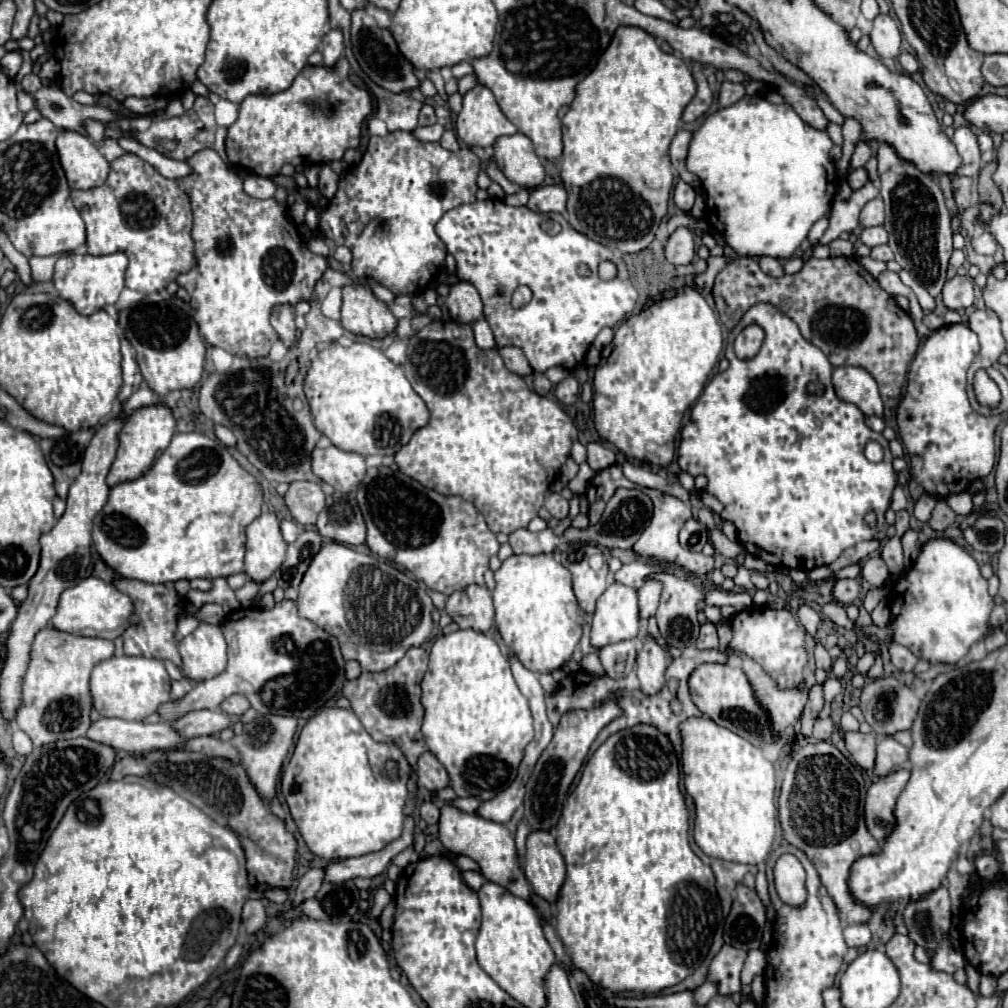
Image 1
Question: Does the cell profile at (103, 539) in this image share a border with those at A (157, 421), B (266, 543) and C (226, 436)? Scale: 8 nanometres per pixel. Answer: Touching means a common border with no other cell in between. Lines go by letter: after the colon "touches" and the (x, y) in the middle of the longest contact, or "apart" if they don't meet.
A: touches (150, 467)
B: touches (245, 540)
C: touches (222, 444)

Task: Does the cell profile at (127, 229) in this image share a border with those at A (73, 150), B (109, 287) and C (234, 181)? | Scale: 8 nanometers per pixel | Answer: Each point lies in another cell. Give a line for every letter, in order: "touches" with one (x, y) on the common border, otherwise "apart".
A: touches (95, 186)
B: touches (111, 253)
C: touches (192, 215)

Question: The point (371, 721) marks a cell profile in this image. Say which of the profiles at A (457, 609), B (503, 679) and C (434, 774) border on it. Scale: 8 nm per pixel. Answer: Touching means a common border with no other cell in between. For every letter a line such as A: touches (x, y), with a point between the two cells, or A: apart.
A: apart
B: touches (421, 700)
C: touches (418, 759)

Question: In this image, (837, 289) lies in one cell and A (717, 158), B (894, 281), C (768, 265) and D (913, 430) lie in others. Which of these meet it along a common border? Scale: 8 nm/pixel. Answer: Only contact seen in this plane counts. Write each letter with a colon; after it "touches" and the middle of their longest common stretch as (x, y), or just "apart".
A: touches (748, 255)
B: touches (883, 288)
C: touches (765, 272)
D: touches (911, 362)

